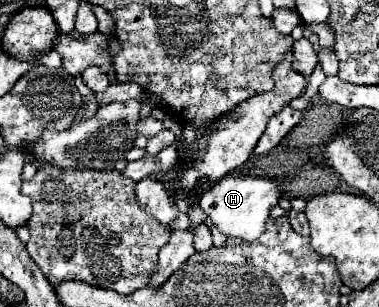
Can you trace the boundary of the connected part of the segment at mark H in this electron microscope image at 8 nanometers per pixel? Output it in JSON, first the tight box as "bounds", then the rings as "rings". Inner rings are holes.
{"bounds":[198,173,282,241],"rings":[[[232,173],[210,187],[198,201],[198,207],[208,215],[210,227],[216,227],[226,239],[238,237],[244,241],[254,241],[264,231],[264,223],[268,219],[270,207],[278,203],[282,189],[276,181],[266,177],[252,177],[252,175],[238,175]]]}

